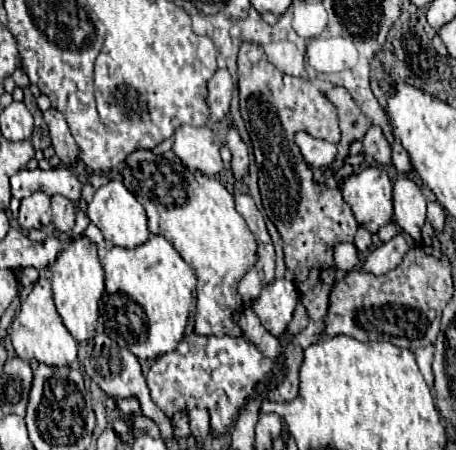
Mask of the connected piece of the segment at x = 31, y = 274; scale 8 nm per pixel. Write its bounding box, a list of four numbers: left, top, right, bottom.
[19,267,39,295]

